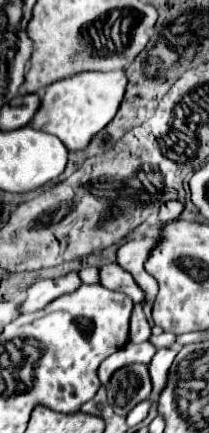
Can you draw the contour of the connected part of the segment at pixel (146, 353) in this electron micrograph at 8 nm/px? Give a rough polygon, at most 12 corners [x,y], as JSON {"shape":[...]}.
{"shape":[[150,339],[128,343],[102,361],[98,377],[106,385],[116,369],[148,363],[156,353]]}

